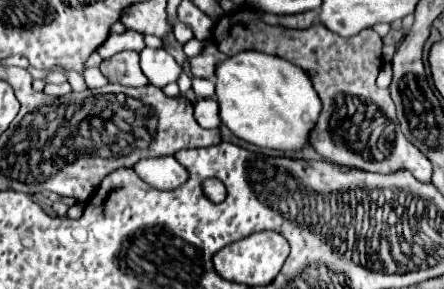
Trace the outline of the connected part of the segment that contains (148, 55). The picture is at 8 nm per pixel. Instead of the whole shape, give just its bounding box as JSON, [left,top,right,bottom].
[140,49,182,87]

